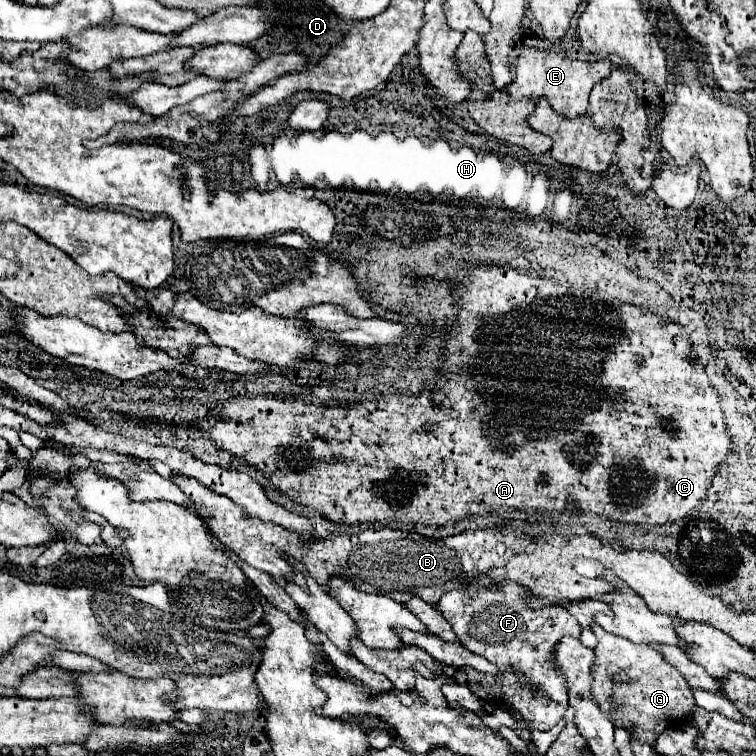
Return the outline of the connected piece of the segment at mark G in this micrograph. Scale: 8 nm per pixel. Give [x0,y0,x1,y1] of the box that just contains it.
[592,623,695,743]

